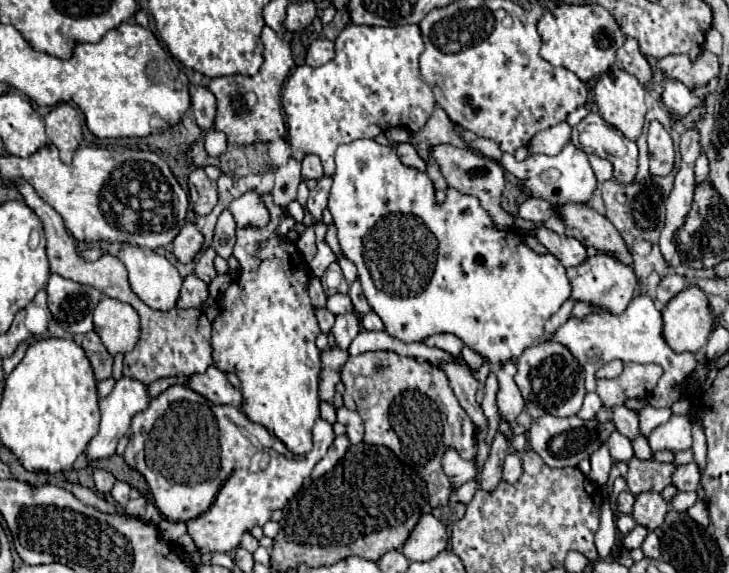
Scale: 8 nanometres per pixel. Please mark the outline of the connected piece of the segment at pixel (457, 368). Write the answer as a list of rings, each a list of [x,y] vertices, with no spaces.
[[[460,360],[436,364],[436,366],[446,374],[448,382],[450,382],[450,388],[454,390],[460,406],[468,412],[468,416],[478,426],[478,430],[482,430],[486,426],[486,416],[482,414],[480,404],[474,400],[474,396],[480,388],[480,382],[474,378],[474,374]]]

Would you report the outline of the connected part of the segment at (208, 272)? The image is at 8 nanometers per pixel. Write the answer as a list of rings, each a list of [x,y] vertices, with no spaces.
[[[208,248],[208,250],[204,250],[204,252],[198,256],[196,276],[198,276],[200,280],[204,280],[206,284],[210,284],[210,282],[218,276],[218,272],[216,272],[216,268],[214,268],[214,258],[216,258],[214,248]]]

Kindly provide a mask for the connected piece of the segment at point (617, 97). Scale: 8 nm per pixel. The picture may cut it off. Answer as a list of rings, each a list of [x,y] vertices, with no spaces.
[[[614,66],[608,72],[604,72],[596,86],[594,86],[594,102],[598,106],[598,114],[616,130],[620,130],[628,140],[636,140],[644,128],[644,116],[646,116],[646,102],[644,102],[646,90],[636,80],[636,76],[624,72],[622,68]]]

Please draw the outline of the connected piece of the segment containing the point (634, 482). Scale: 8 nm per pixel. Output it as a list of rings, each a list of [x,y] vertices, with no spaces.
[[[632,458],[628,462],[628,474],[626,474],[626,482],[628,482],[628,490],[638,496],[642,492],[662,492],[674,476],[674,470],[678,466],[674,462],[664,464],[664,462],[656,462],[656,460],[636,460]]]

